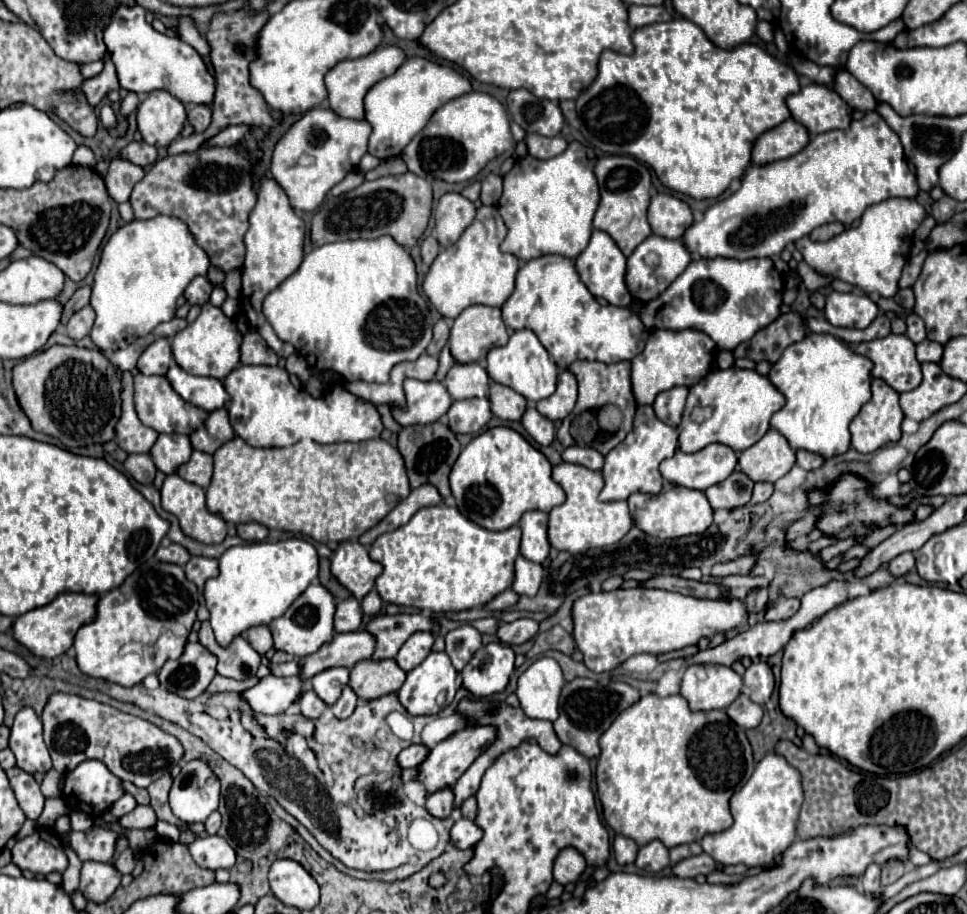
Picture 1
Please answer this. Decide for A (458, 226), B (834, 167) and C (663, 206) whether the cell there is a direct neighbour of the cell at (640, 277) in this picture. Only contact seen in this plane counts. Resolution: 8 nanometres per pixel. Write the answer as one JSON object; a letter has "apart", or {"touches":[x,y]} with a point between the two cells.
{"A":"apart","B":{"touches":[686,248]},"C":{"touches":[666,237]}}

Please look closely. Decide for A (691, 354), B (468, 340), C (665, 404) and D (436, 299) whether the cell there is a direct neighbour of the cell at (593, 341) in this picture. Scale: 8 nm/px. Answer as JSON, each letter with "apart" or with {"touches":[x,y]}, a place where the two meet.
{"A":{"touches":[643,347]},"B":{"touches":[504,320]},"C":"apart","D":{"touches":[514,285]}}

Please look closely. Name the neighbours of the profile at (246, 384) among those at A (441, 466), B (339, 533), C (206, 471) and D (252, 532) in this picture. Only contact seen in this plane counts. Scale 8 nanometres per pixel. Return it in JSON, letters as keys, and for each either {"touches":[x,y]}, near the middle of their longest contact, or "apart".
{"A":{"touches":[380,416]},"B":{"touches":[302,440]},"C":"apart","D":"apart"}

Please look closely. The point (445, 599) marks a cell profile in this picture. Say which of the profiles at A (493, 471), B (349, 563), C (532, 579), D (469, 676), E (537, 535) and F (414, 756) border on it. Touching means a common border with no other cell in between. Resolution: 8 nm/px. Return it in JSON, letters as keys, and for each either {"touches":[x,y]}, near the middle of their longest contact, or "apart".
{"A":{"touches":[482,525]},"B":{"touches":[378,563]},"C":{"touches":[513,570]},"D":"apart","E":{"touches":[520,538]},"F":"apart"}

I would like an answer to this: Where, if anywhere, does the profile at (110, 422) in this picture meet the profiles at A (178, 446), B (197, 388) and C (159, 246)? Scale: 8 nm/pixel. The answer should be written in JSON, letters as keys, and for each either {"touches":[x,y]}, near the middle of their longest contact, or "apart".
{"A":"apart","B":"apart","C":{"touches":[100,349]}}

